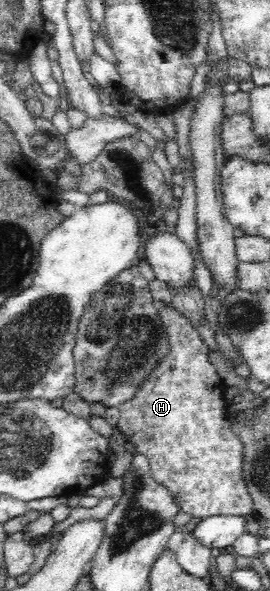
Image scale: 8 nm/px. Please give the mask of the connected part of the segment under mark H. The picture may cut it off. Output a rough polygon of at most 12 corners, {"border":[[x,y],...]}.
{"border":[[193,322],[117,428],[181,512],[253,514],[225,385]]}

